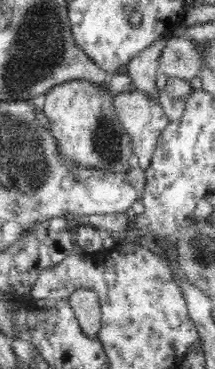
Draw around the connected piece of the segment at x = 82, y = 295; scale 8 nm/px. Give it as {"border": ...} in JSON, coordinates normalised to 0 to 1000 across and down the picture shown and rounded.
{"border":[[[414,780],[353,783],[321,805],[330,835],[395,911],[437,916],[470,892],[460,797]]]}

